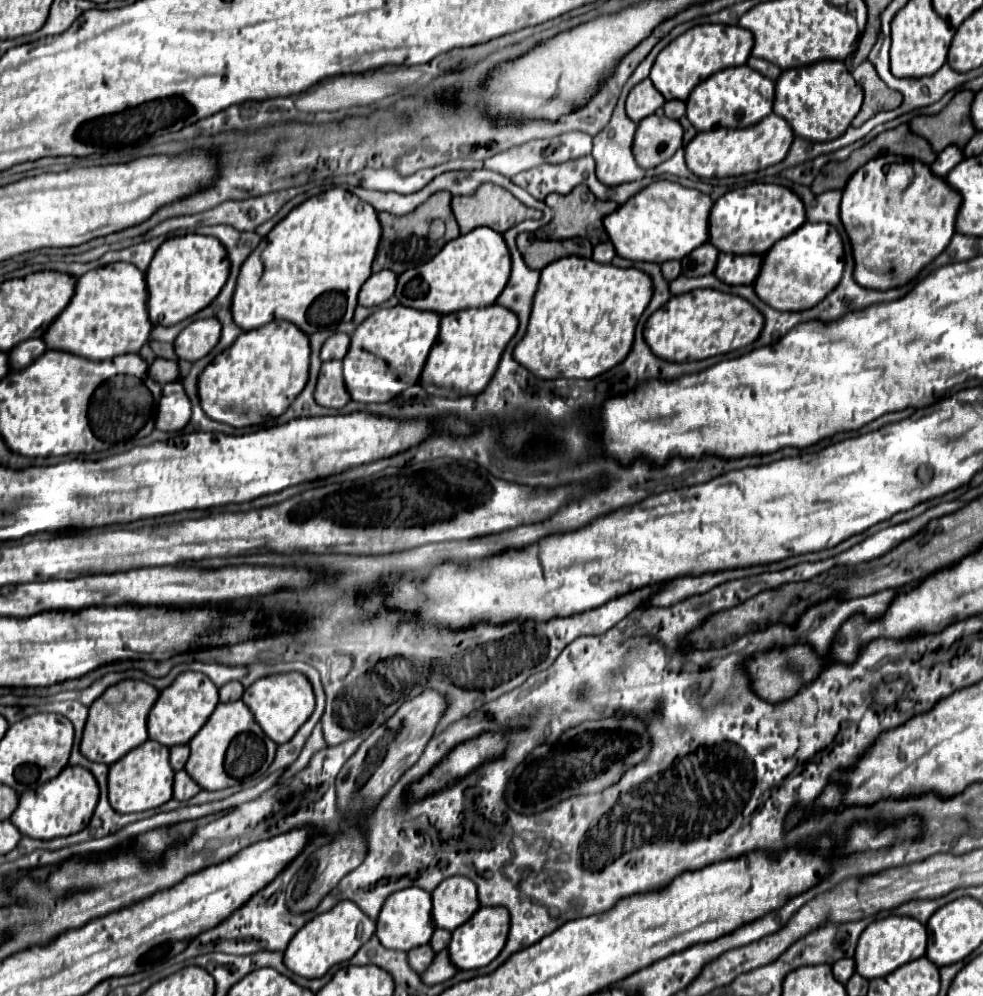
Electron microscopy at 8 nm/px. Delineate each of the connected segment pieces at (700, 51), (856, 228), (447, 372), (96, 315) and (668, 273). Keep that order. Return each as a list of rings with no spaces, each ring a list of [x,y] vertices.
[[[701,24],[687,30],[659,52],[649,78],[653,86],[663,94],[663,98],[687,100],[691,90],[711,74],[731,66],[743,66],[751,56],[751,48],[753,48],[753,34],[741,26]]]
[[[873,158],[855,170],[839,208],[855,258],[855,282],[881,292],[907,284],[947,248],[959,206],[961,196],[913,158]]]
[[[497,304],[441,316],[439,336],[429,352],[429,362],[425,362],[425,374],[421,374],[419,384],[429,394],[445,398],[479,394],[493,378],[501,354],[517,332],[517,326],[517,316]]]
[[[113,262],[77,278],[69,304],[53,320],[43,338],[49,350],[73,352],[89,360],[111,360],[119,354],[139,352],[149,340],[149,332],[145,274],[129,262]]]
[[[671,260],[671,262],[663,262],[661,264],[661,274],[665,280],[675,280],[679,274],[681,274],[681,264],[677,260]]]

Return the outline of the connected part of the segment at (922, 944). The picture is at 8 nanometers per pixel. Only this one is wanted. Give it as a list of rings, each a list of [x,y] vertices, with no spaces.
[[[887,916],[887,918],[875,920],[859,936],[857,950],[855,950],[857,974],[861,974],[867,980],[881,978],[885,974],[891,974],[899,966],[903,966],[915,958],[925,956],[925,948],[927,948],[927,930],[915,918],[911,918],[911,916]]]

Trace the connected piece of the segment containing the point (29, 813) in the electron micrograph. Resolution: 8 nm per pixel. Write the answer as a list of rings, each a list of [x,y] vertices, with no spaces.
[[[65,766],[65,770],[37,790],[27,790],[19,798],[17,810],[11,814],[11,822],[19,828],[21,834],[37,840],[51,840],[59,836],[71,836],[81,832],[97,806],[99,786],[89,770],[83,766]]]

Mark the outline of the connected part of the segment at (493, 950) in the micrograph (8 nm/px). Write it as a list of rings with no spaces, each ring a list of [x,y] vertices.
[[[501,906],[479,908],[477,914],[473,914],[473,918],[469,918],[469,922],[461,924],[451,934],[451,942],[447,948],[451,964],[457,970],[475,970],[475,968],[487,966],[503,950],[505,940],[507,940],[507,932],[509,932],[509,912],[505,912]]]

